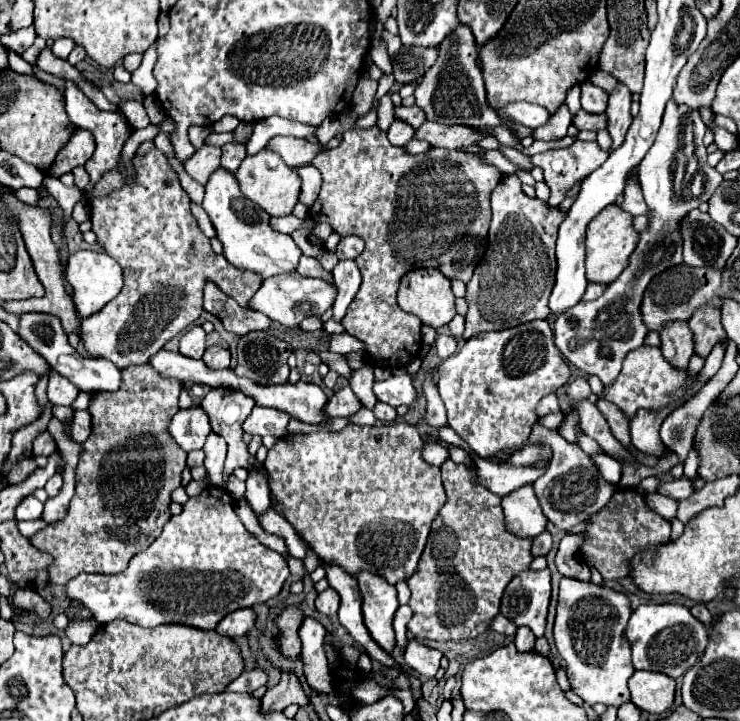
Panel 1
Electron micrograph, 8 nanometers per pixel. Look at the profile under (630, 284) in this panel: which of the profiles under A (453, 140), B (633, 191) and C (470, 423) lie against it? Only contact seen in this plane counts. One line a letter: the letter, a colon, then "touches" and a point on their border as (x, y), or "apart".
A: apart
B: touches (642, 195)
C: touches (558, 349)

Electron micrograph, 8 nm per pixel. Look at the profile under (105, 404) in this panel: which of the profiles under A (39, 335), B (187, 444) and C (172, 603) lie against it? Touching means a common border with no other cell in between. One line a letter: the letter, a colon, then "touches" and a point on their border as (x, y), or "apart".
A: touches (112, 390)
B: touches (173, 437)
C: touches (127, 562)

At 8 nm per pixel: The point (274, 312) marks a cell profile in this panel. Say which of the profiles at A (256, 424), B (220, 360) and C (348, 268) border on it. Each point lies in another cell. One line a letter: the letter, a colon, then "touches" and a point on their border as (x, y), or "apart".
A: apart
B: apart
C: touches (336, 294)

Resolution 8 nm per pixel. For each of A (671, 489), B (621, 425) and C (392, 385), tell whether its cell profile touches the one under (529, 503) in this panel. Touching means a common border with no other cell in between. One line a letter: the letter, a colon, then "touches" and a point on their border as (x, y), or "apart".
A: apart
B: apart
C: apart

